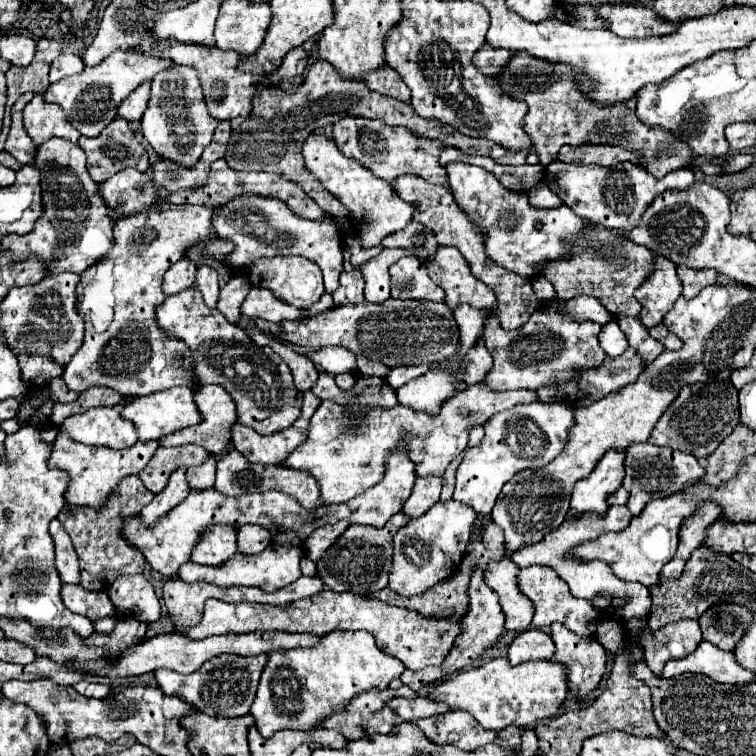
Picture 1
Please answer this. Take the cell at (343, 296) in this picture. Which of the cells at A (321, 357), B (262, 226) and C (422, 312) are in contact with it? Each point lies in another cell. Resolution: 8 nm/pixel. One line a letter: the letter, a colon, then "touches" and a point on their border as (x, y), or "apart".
A: apart
B: touches (338, 282)
C: touches (349, 303)

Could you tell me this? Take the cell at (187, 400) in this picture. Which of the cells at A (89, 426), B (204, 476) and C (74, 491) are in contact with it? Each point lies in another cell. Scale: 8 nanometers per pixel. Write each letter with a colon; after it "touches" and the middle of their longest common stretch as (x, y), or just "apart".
A: touches (129, 420)
B: apart
C: touches (148, 440)

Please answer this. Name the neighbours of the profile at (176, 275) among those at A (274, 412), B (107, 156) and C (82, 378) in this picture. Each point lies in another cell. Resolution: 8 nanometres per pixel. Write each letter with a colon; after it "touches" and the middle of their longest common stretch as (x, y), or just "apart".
A: touches (181, 291)
B: apart
C: touches (165, 273)

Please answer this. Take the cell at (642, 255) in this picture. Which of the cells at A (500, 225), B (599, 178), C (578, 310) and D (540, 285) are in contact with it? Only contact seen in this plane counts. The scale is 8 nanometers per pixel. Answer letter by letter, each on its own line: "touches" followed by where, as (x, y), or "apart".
A: touches (554, 260)
B: touches (604, 225)
C: touches (595, 298)
D: touches (549, 282)

